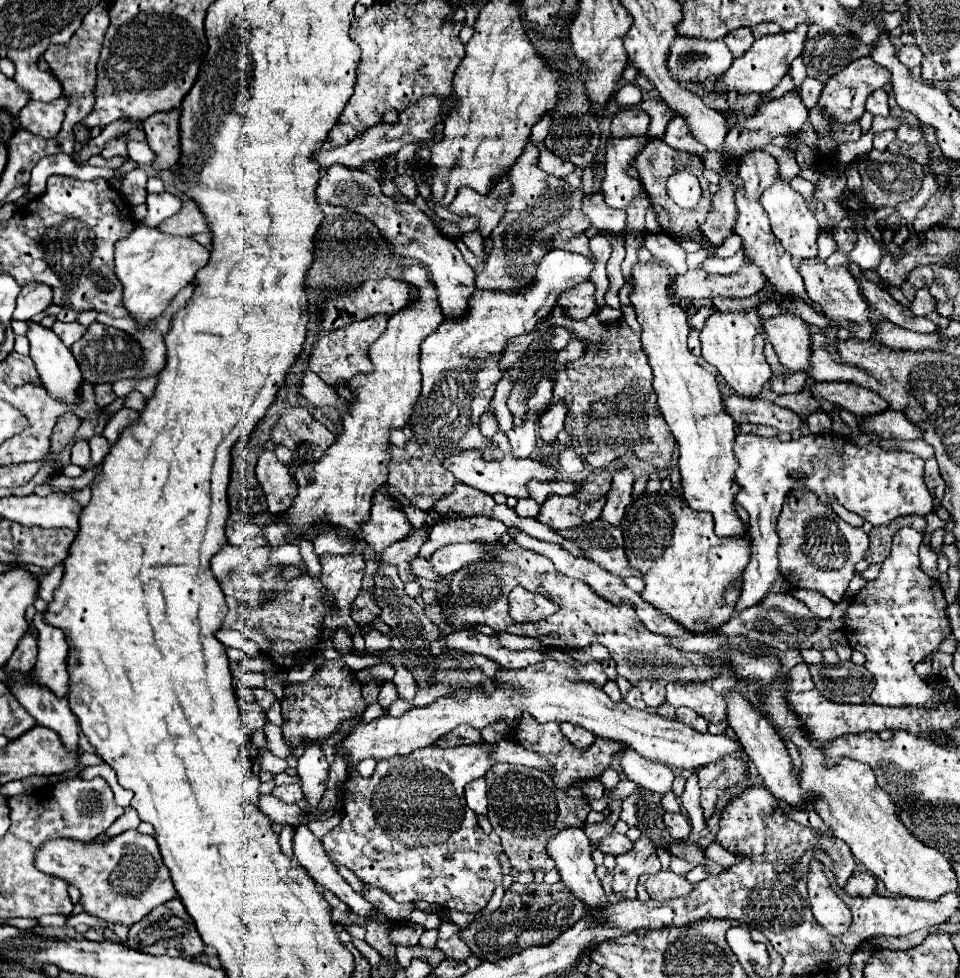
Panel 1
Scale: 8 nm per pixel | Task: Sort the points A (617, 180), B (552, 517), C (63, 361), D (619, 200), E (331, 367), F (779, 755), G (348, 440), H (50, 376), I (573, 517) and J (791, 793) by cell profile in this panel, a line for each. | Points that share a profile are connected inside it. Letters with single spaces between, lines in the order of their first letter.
A D
B I
C H
E
F J
G

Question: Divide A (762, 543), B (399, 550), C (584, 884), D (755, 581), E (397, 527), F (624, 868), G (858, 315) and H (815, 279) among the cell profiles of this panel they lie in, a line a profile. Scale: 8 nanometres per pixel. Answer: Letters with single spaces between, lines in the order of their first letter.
A D
B
C
E
F
G H

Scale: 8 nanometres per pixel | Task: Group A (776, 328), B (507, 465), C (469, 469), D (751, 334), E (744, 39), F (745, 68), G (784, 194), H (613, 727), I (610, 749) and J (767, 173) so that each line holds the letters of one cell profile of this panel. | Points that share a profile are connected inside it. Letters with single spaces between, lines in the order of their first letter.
A
B C
D
E
F
G
H
I
J

